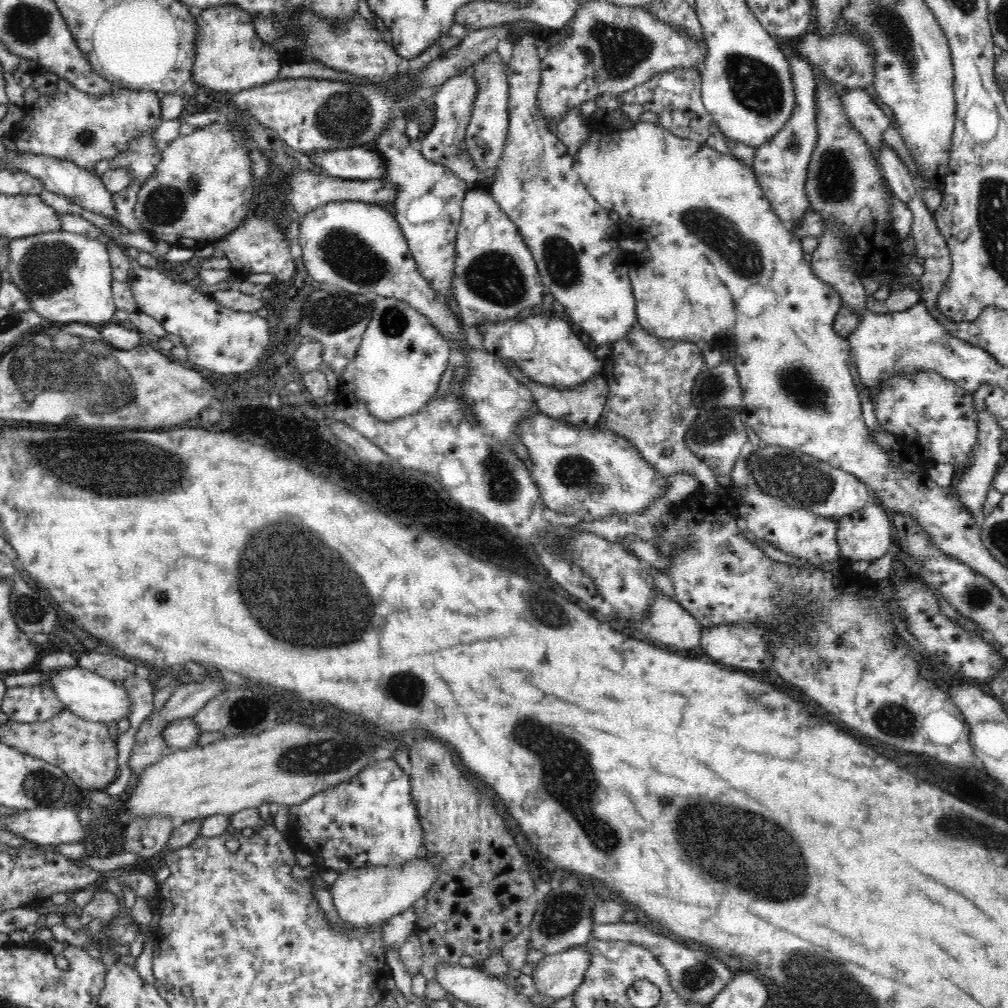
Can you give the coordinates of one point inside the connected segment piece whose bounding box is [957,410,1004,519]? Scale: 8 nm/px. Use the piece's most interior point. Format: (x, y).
(972, 488)

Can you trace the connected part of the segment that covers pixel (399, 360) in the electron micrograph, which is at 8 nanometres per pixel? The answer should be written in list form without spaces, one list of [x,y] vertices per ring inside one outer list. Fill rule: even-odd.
[[[377,295],[372,306],[373,315],[360,348],[344,374],[340,374],[339,396],[354,394],[383,422],[420,414],[422,406],[437,394],[440,376],[448,366],[450,344],[426,315],[402,300]]]

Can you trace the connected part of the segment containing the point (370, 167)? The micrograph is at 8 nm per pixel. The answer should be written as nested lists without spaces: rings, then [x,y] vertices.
[[[362,146],[343,149],[318,149],[307,154],[311,161],[328,172],[330,176],[342,179],[371,180],[382,179],[385,164],[379,152]]]

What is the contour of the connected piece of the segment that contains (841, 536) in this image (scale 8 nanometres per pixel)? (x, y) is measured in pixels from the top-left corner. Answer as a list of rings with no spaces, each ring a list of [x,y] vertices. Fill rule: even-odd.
[[[877,502],[869,503],[864,508],[859,508],[852,514],[839,519],[836,540],[841,555],[852,562],[868,560],[871,563],[874,560],[878,560],[878,558],[888,554],[888,549],[895,546],[891,513],[889,513],[886,507]]]

